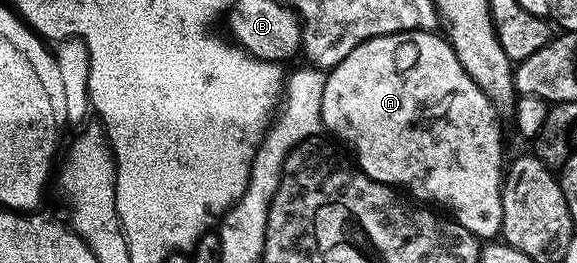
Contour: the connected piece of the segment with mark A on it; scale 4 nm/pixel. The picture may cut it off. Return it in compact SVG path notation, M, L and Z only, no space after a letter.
M406 42L406 58L394 58L394 62L406 62L406 66L374 66L374 62L366 62L366 66L362 66L362 58L358 58L358 54L350 54L345 62L330 67L324 84L323 127L327 131L331 130L340 141L347 142L354 149L354 154L358 157L356 159L358 169L363 170L372 180L383 182L386 186L401 188L411 199L419 203L433 204L435 207L443 206L438 208L453 212L459 224L468 228L468 232L472 232L479 240L497 239L502 232L502 183L504 181L502 126L498 123L500 112L494 107L491 98L478 87L476 80L472 80L472 76L464 72L460 60L454 62L457 56L453 48L446 50L446 66L430 66L430 46L422 46L422 50L418 50L418 66L414 66L414 50L410 50L410 46L414 46L414 42Z

